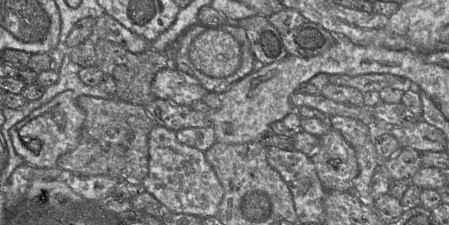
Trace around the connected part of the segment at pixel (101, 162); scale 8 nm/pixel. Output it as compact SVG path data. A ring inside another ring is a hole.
M81 95L77 105L85 112L85 121L77 147L59 157L57 167L79 176L106 175L139 183L148 174L148 136L154 120L141 105L115 99Z

